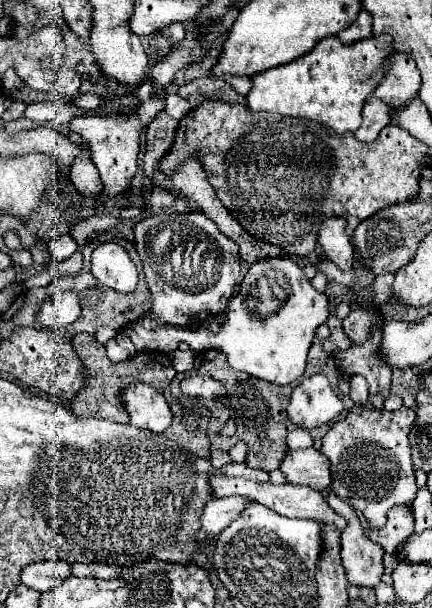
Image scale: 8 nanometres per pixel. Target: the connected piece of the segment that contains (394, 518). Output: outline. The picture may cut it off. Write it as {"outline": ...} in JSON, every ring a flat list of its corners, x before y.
{"outline":[[399,505,387,514,387,524,383,528,371,528,367,526,365,516,359,514,363,532,369,540,377,540,385,552,395,554,397,548,411,536,414,530,415,520,413,508,408,505]]}

